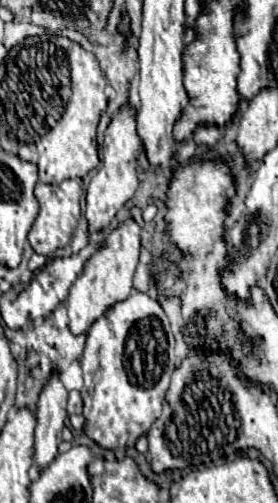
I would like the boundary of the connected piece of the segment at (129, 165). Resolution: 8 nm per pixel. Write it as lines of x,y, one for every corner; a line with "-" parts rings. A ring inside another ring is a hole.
129,105
121,107
115,121
107,127
105,143
103,143
103,159
95,173
95,177
89,183
87,189
87,203
85,203
85,217
89,227
89,237
95,237
97,233
105,231
109,223
113,221
115,213
133,197
137,191
137,151
141,147
141,139
135,131
135,117
133,109

